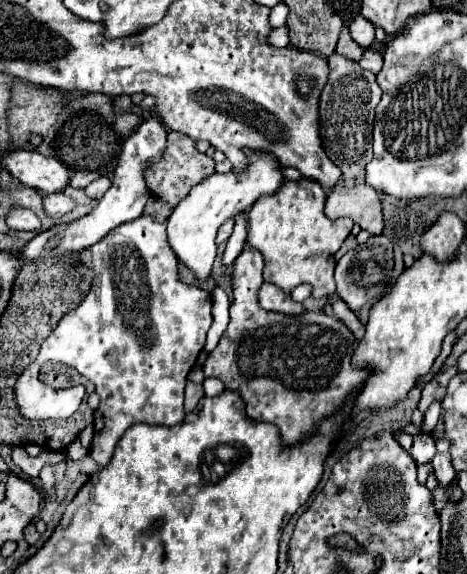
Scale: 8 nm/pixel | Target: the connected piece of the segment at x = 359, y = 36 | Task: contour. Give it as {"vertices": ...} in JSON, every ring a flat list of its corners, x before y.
{"vertices":[[356,16,350,24,350,36,362,48,368,48,374,42,374,24,368,22,364,16]]}

